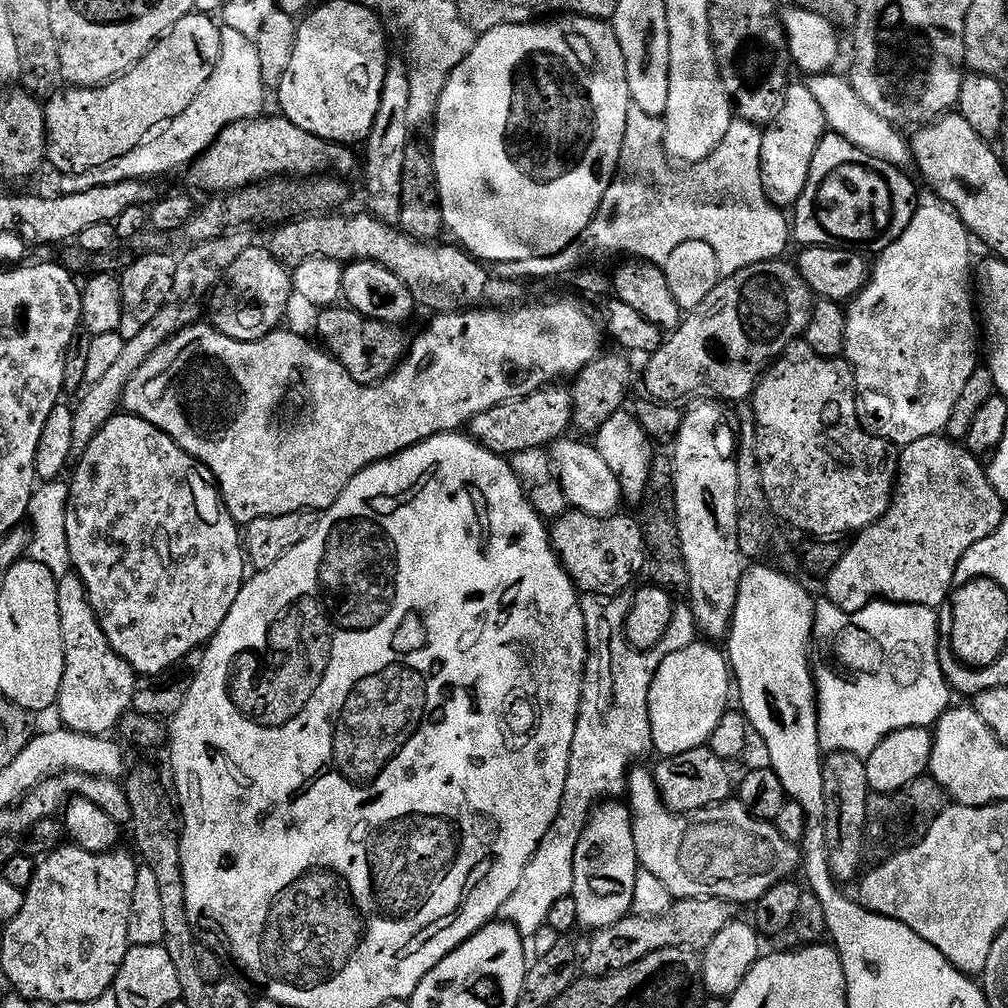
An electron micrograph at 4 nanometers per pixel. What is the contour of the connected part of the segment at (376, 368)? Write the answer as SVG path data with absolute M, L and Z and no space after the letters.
M332 306L321 311L316 320L323 347L343 364L344 368L359 384L375 384L384 380L400 365L409 347L409 337L404 337L405 329L395 324L368 320L347 306Z

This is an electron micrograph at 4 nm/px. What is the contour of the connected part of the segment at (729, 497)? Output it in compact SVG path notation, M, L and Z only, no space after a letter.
M711 403L684 412L684 421L674 437L676 453L671 453L670 459L672 492L676 496L674 519L680 531L680 549L688 571L686 596L697 629L703 635L705 632L709 641L720 642L732 627L745 565L738 546L738 436L733 425L732 428L728 425L720 409L723 407Z

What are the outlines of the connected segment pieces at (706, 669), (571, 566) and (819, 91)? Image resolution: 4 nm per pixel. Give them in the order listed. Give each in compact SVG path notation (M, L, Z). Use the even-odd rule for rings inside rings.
M695 642L687 646L684 650L679 650L665 659L652 679L650 686L650 698L648 699L648 709L650 710L650 730L652 731L653 749L661 757L667 758L686 754L695 748L702 748L707 745L710 734L714 734L714 726L722 718L722 714L729 711L728 688L730 692L730 665L728 657L719 647L711 643Z
M569 510L551 525L556 557L581 593L616 596L619 592L628 592L633 587L632 579L645 571L650 553L641 521L624 515L602 517Z
M816 74L807 81L807 86L814 94L818 106L822 106L822 110L826 114L828 128L835 135L846 138L846 142L854 142L854 146L858 146L858 150L866 150L866 154L870 154L874 158L882 158L895 168L907 169L907 164L909 167L913 163L913 158L912 149L906 141L905 133L901 129L895 128L890 122L886 122L886 118L878 118L878 114L874 114L874 110L870 110L858 98L858 94L852 88L851 79L844 77L843 80L840 76L832 75Z

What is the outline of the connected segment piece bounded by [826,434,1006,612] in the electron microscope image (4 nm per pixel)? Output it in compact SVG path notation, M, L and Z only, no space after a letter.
M941 434L903 445L892 504L882 519L865 528L853 539L856 541L852 545L845 547L842 562L826 578L827 599L843 612L862 610L877 598L889 604L913 604L939 610L952 594L954 574L966 550L982 542L982 538L990 538L1005 514L1006 502L990 486L985 465L963 443Z

